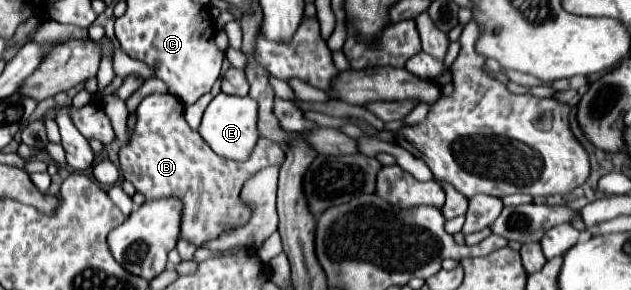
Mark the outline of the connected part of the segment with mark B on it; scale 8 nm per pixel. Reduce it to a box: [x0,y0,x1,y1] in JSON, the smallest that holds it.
[121,93,283,247]

